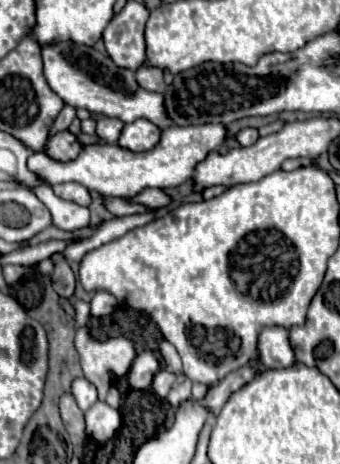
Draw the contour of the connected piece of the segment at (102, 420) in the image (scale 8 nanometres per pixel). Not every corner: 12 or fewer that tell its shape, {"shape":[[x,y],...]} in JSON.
{"shape":[[100,400],[86,410],[86,434],[110,440],[120,412]]}

